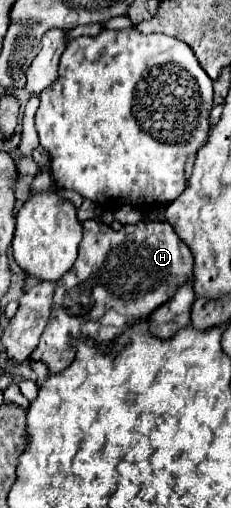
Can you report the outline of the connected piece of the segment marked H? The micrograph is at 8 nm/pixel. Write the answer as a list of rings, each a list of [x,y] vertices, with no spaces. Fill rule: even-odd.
[[[85,221],[79,257],[57,281],[49,325],[45,327],[31,361],[45,363],[51,373],[67,369],[75,357],[71,339],[111,343],[119,337],[119,333],[113,337],[101,335],[101,317],[105,311],[113,309],[125,315],[129,323],[139,321],[169,301],[175,295],[175,289],[189,283],[193,277],[191,269],[193,255],[167,221],[141,221],[123,225],[121,231],[113,231],[97,221]]]

